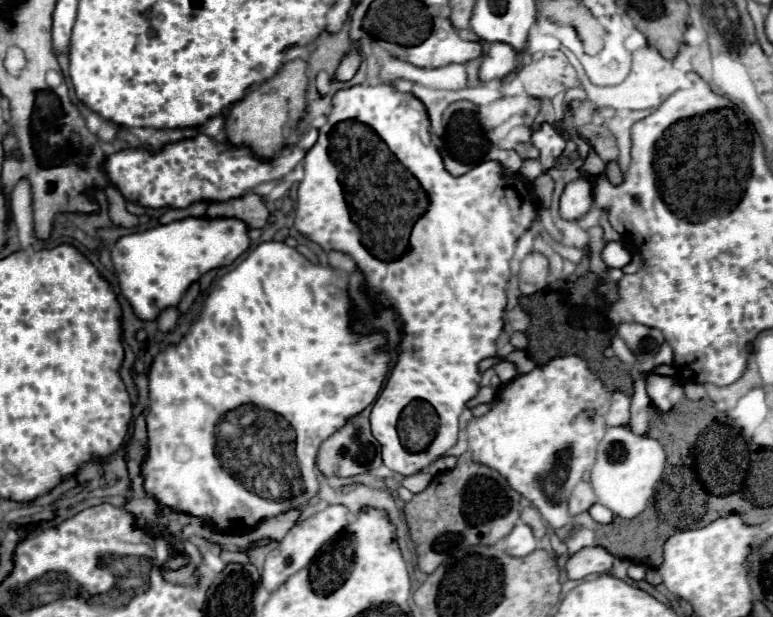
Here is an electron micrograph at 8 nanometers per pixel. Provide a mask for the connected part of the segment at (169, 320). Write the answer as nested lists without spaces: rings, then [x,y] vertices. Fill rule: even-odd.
[[[174,307],[165,309],[160,313],[160,317],[156,319],[156,321],[158,321],[158,329],[160,329],[160,331],[172,331],[172,329],[176,327],[179,317],[178,309]]]

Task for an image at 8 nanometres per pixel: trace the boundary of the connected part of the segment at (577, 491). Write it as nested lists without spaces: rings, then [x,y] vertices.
[[[578,483],[570,495],[570,501],[568,501],[570,515],[578,515],[582,511],[588,511],[594,503],[596,503],[596,497],[594,497],[592,485],[590,483]]]

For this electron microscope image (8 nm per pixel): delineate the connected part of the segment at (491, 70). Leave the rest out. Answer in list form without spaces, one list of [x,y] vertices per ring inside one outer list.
[[[492,43],[488,55],[484,57],[478,77],[482,83],[502,81],[516,69],[516,53],[512,47],[504,47],[504,43]]]

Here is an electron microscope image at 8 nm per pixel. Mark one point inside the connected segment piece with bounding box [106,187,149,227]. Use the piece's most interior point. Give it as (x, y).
(121, 217)

